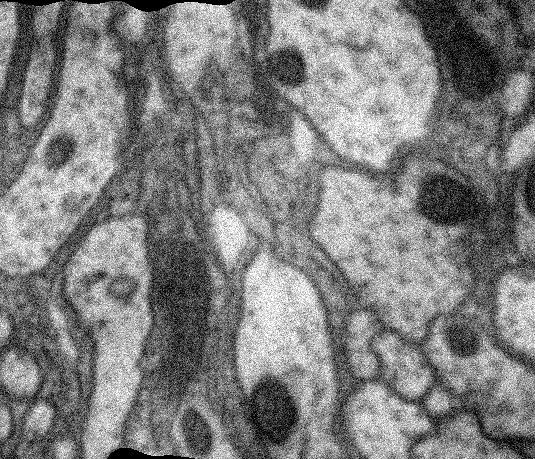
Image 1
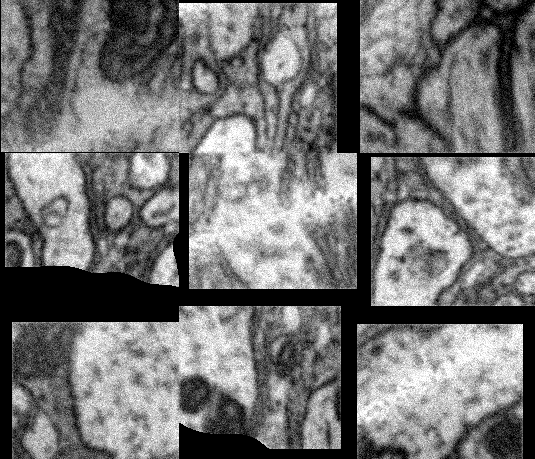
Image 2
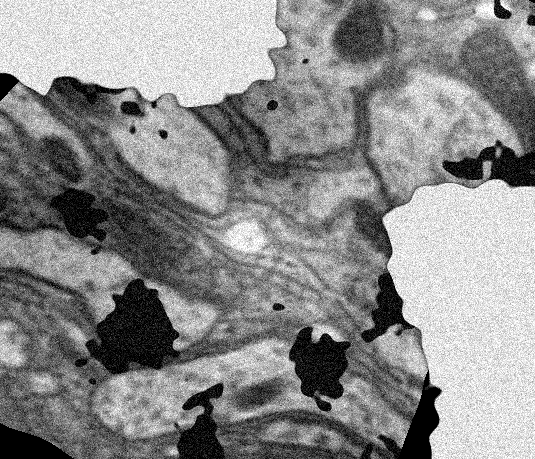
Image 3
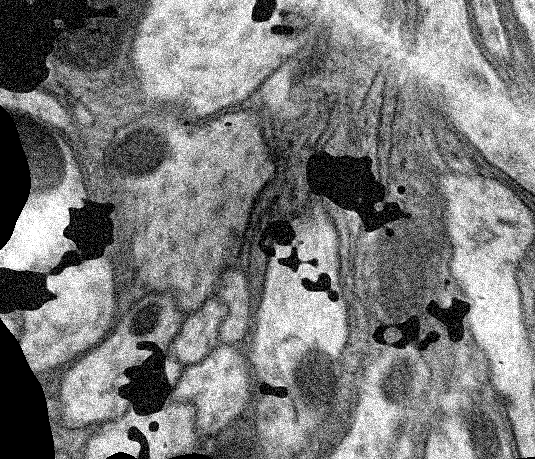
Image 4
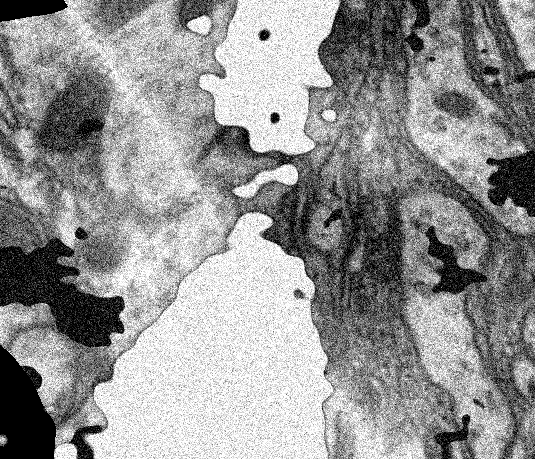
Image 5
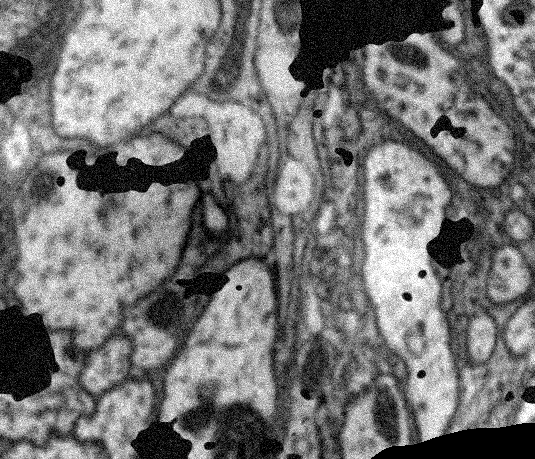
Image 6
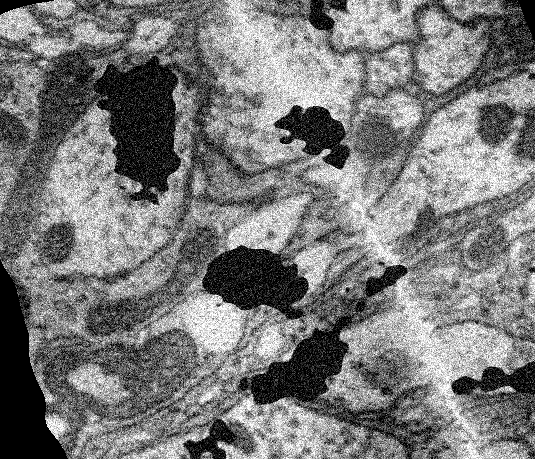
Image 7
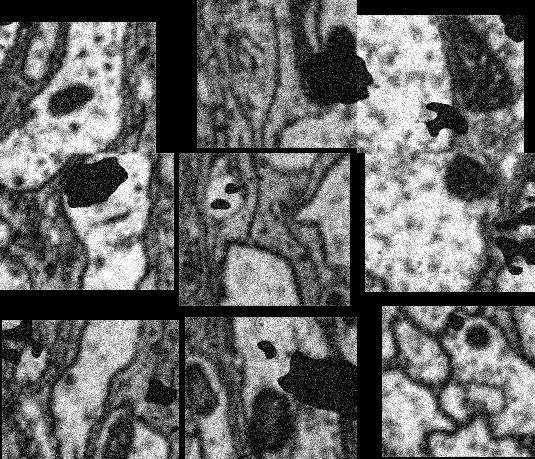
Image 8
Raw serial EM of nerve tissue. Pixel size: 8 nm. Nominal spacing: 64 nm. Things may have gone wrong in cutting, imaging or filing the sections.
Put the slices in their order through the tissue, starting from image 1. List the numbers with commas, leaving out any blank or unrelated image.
1, 4, 3, 8, 5, 6, 2, 7

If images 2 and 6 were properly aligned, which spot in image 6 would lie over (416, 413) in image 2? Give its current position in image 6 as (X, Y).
(69, 297)

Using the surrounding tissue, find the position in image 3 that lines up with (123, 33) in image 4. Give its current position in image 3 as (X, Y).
(487, 89)

